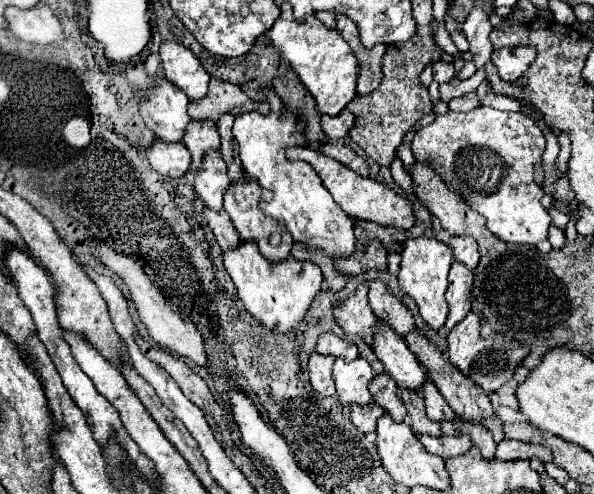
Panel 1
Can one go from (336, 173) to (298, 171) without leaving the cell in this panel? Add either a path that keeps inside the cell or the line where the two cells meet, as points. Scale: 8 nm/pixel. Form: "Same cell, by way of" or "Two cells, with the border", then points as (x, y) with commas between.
Two cells, with the border (306, 145), (289, 147), (286, 150), (287, 157), (293, 161), (301, 160), (311, 164), (322, 179), (324, 186), (333, 194), (336, 204), (346, 212)

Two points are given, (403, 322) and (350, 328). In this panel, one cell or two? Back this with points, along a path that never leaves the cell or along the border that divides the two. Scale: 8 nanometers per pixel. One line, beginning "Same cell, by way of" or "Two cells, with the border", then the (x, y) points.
Two cells, with the border (369, 280), (368, 300), (372, 312), (376, 315), (376, 318), (378, 320)

